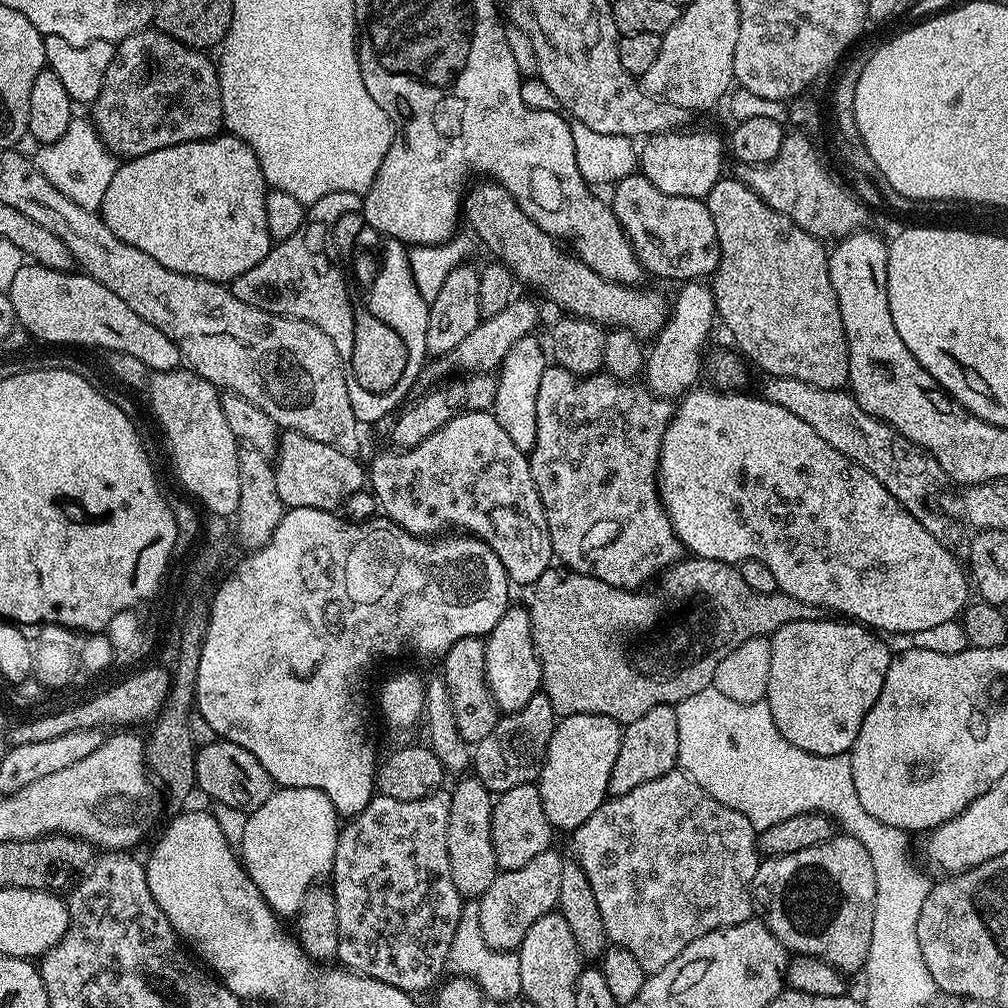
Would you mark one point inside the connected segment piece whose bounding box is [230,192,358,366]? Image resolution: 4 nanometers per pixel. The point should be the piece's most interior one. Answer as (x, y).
(297, 278)

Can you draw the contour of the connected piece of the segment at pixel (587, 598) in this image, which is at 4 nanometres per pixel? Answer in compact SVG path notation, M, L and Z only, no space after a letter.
M684 558L680 563L672 565L660 573L656 584L656 596L649 590L629 590L627 588L615 588L606 582L602 582L593 576L587 576L581 572L573 572L571 568L563 566L550 566L543 574L536 579L532 592L532 604L527 605L530 614L530 626L532 627L532 641L536 647L536 656L540 659L542 666L542 694L550 698L550 706L556 712L557 717L573 716L574 714L598 714L611 720L617 720L621 726L627 726L646 710L654 710L659 704L681 704L690 694L698 694L698 690L706 690L712 687L714 670L718 670L718 662L730 654L730 650L738 650L742 642L746 642L755 636L771 637L782 626L799 620L821 619L821 609L815 608L812 604L798 602L798 598L787 596L779 590L770 594L758 594L746 586L742 579L739 567L727 564L726 562L714 562L713 560L702 560L699 558Z

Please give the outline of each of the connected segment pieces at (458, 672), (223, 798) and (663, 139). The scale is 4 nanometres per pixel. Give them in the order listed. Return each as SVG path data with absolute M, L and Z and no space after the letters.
M471 636L462 638L462 642L454 642L454 646L450 646L450 650L442 657L442 664L442 675L446 690L450 690L450 706L454 706L454 723L458 726L458 734L462 734L468 744L480 744L482 738L494 730L498 719L498 709L486 682L484 640Z
M212 738L209 744L201 743L196 749L196 788L204 791L210 801L226 803L245 813L258 810L274 791L270 774L266 774L262 762L250 750L242 750L242 746L219 738Z
M663 132L657 136L647 137L638 152L639 171L662 194L674 194L678 198L694 198L704 200L710 190L722 178L720 172L726 160L726 144L716 132Z

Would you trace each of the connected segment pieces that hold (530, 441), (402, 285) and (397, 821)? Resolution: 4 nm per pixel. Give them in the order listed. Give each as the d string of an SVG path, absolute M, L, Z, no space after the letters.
M530 335L514 342L514 346L510 346L510 352L506 354L506 358L500 363L498 369L496 393L490 409L492 415L496 417L498 426L506 430L510 442L514 442L514 446L518 446L518 450L522 450L525 454L531 453L536 445L538 386L542 386L542 374L550 364L545 345L543 348L536 339L535 335Z
M389 237L383 241L382 258L379 257L377 272L369 283L368 304L366 310L379 318L394 330L406 345L411 356L412 352L420 352L420 360L427 363L429 350L426 346L426 331L429 321L429 301L418 291L414 281L413 270L410 268L409 249L400 240Z
M444 790L431 792L429 796L423 796L417 800L399 800L398 798L376 794L373 795L372 800L366 806L366 810L362 810L362 814L351 817L341 827L338 846L336 847L336 857L332 863L330 873L330 887L334 894L336 917L338 918L338 938L340 939L338 960L348 971L358 972L361 976L369 976L378 982L386 982L390 986L400 988L403 992L409 994L426 991L432 983L435 985L445 975L443 972L446 972L448 968L448 955L452 949L454 934L458 930L458 922L462 911L460 891L454 886L454 878L450 878L450 854L446 846L449 818L450 795Z

